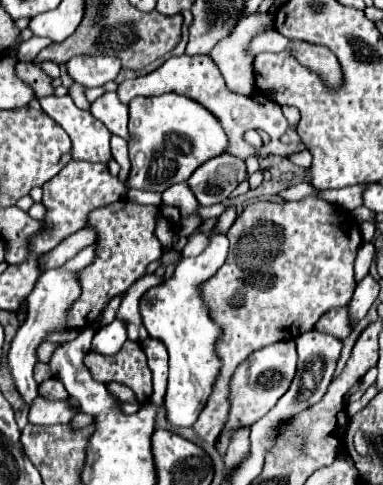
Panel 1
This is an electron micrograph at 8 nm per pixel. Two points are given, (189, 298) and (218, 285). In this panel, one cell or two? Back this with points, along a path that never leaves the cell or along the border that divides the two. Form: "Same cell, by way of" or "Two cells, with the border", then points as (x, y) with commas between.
Two cells, with the border (220, 328), (216, 322), (213, 322), (208, 308), (201, 298), (200, 285), (205, 283), (205, 280), (212, 278), (225, 263), (229, 247)

